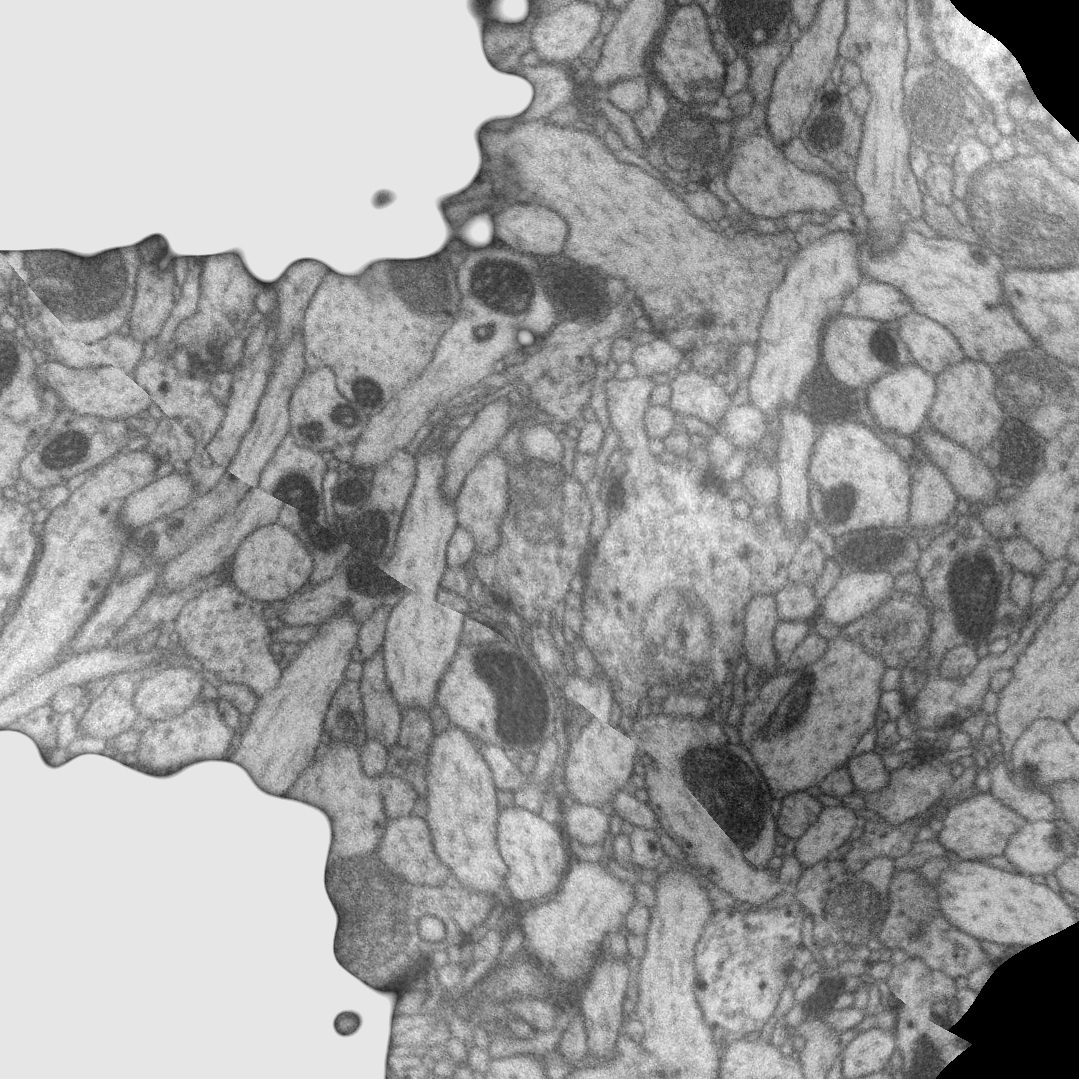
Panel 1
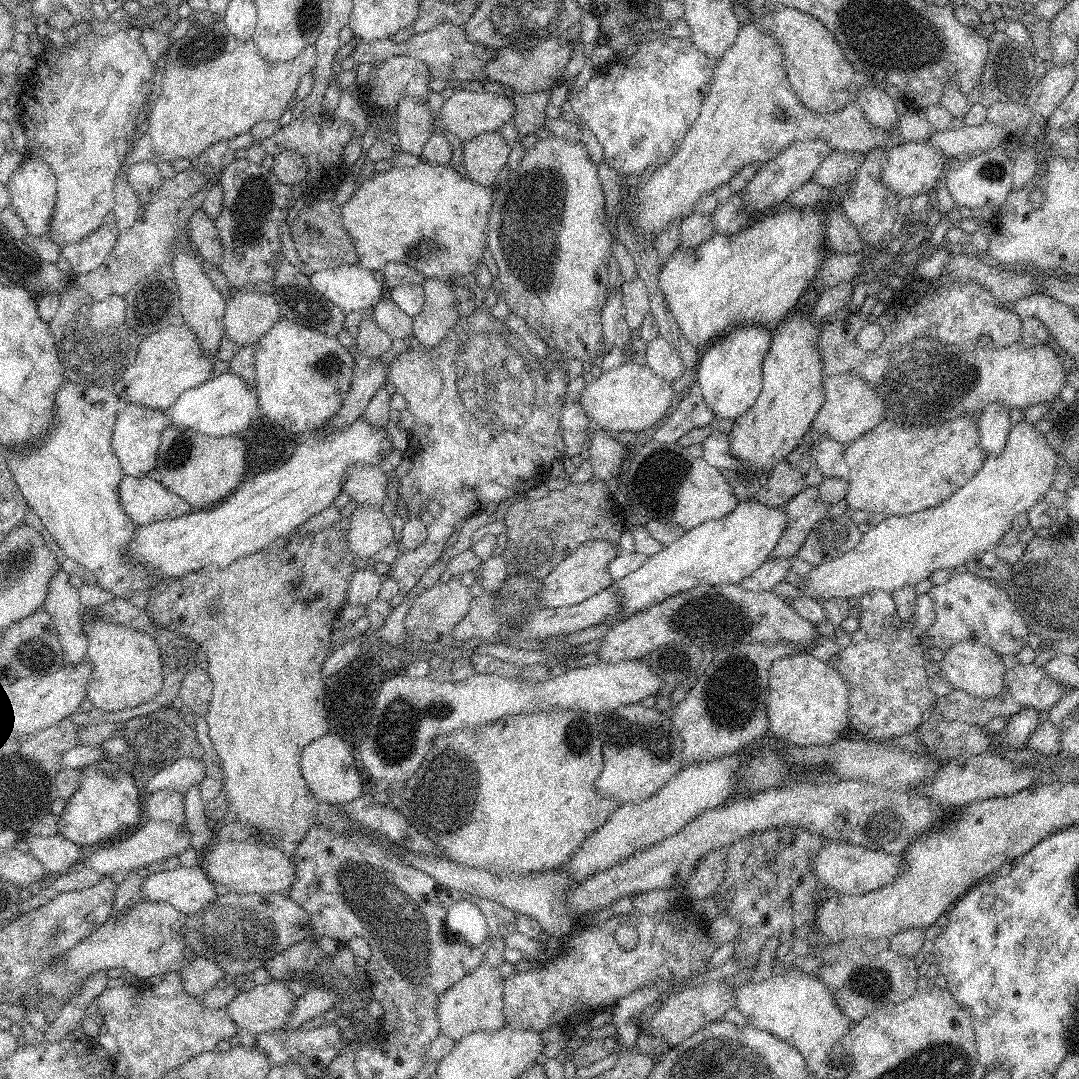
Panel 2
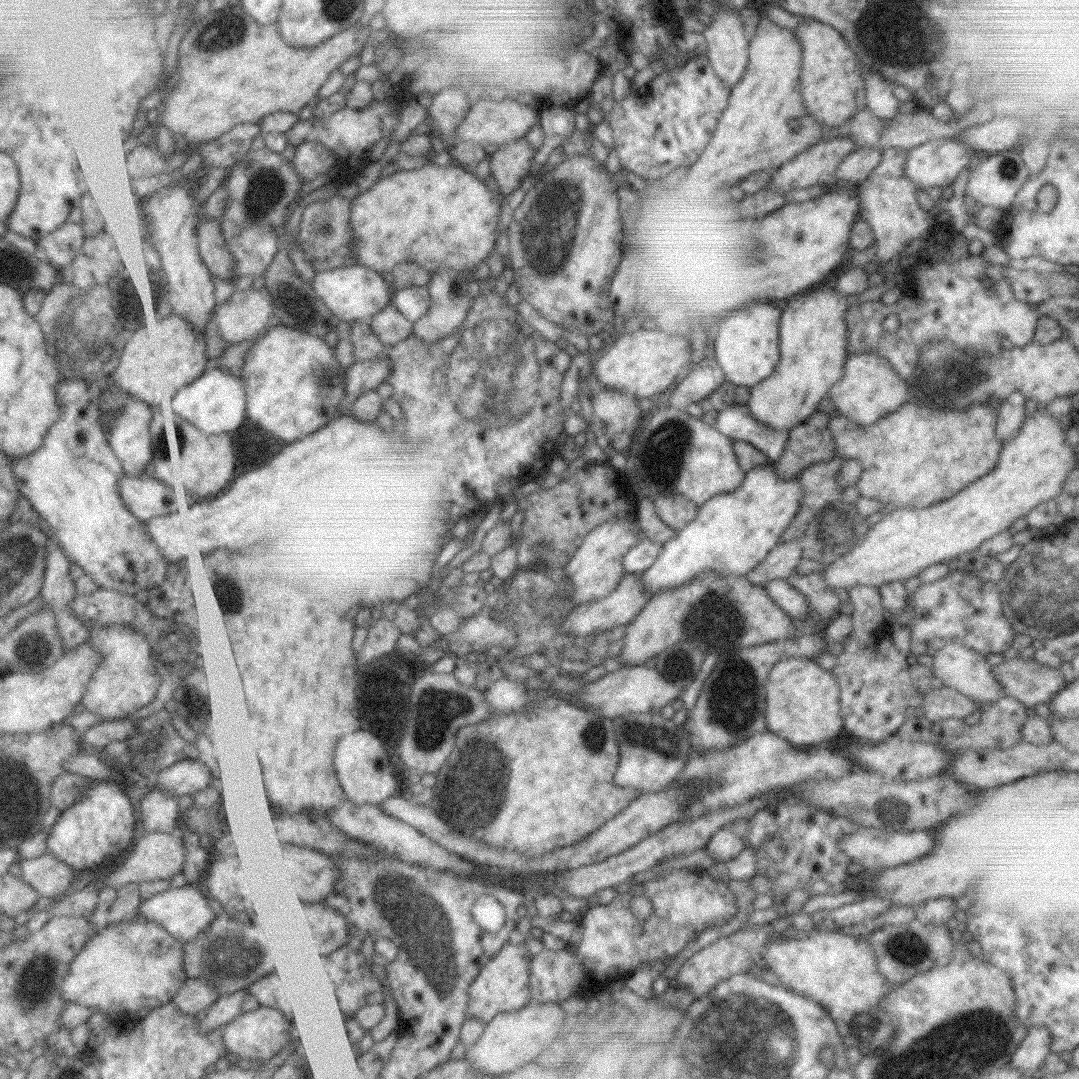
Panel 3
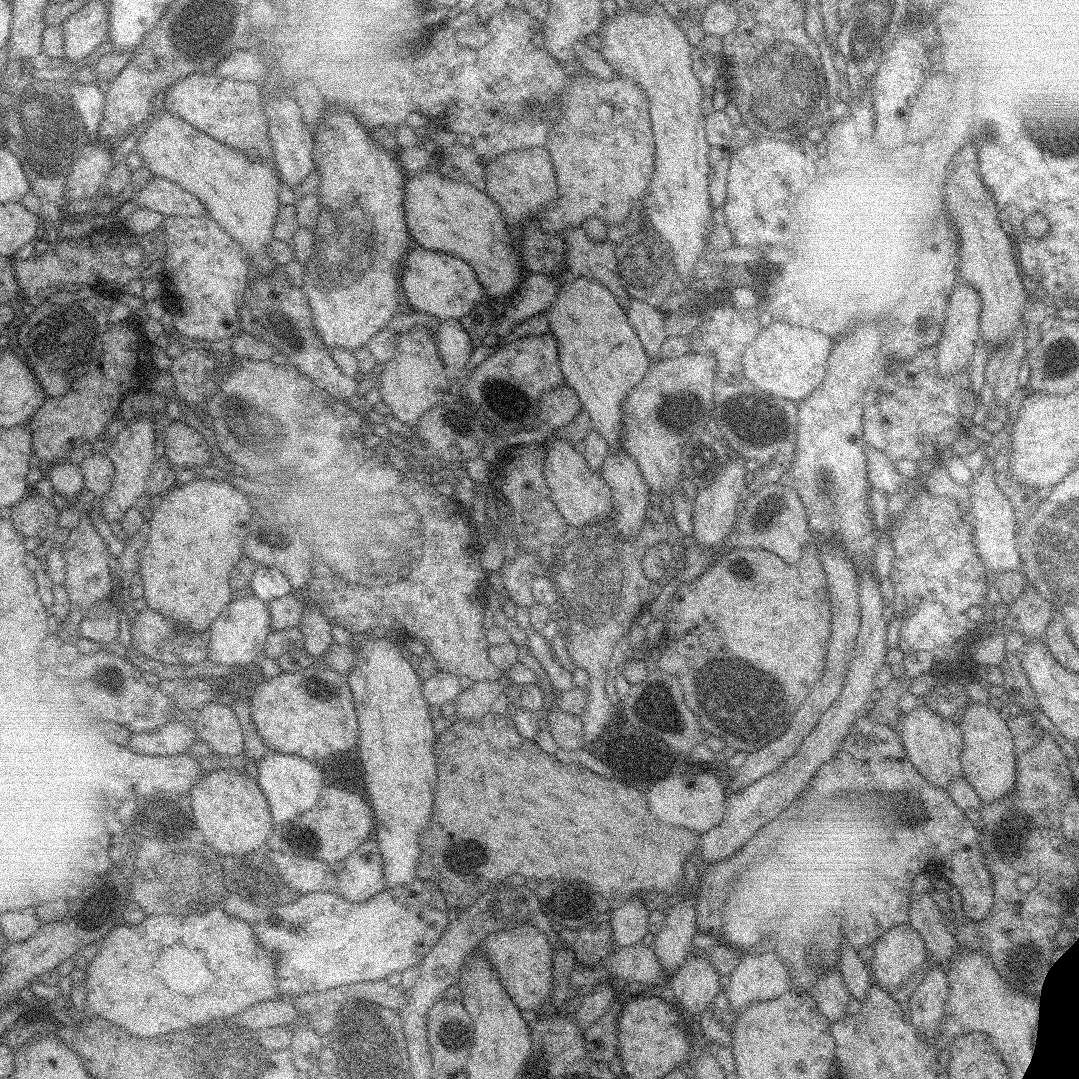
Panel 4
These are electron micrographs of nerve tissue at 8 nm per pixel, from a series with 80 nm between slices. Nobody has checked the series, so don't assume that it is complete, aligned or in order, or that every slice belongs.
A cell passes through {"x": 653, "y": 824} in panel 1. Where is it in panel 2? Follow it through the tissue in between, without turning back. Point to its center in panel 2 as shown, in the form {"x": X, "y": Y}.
{"x": 615, "y": 329}

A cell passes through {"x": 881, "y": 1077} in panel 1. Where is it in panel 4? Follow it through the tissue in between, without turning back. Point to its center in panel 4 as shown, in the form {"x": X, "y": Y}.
{"x": 2, "y": 172}

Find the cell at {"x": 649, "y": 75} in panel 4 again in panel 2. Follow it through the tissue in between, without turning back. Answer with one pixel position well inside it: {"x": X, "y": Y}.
{"x": 903, "y": 550}

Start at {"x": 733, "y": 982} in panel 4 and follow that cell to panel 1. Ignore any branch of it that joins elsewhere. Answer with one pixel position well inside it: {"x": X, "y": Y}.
{"x": 560, "y": 36}

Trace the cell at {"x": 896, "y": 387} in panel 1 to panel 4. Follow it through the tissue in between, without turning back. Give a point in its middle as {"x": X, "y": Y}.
{"x": 292, "y": 782}

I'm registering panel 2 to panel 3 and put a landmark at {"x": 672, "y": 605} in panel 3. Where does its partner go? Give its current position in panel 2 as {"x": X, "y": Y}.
{"x": 668, "y": 603}

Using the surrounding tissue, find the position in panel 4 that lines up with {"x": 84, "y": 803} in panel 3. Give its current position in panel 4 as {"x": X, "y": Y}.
{"x": 613, "y": 1040}

